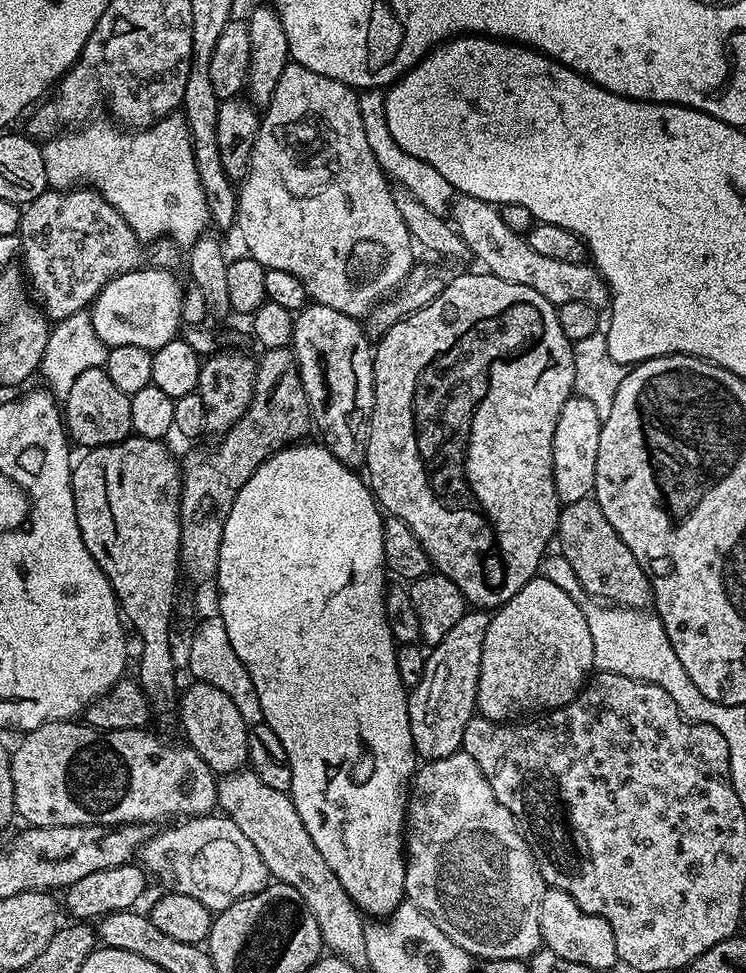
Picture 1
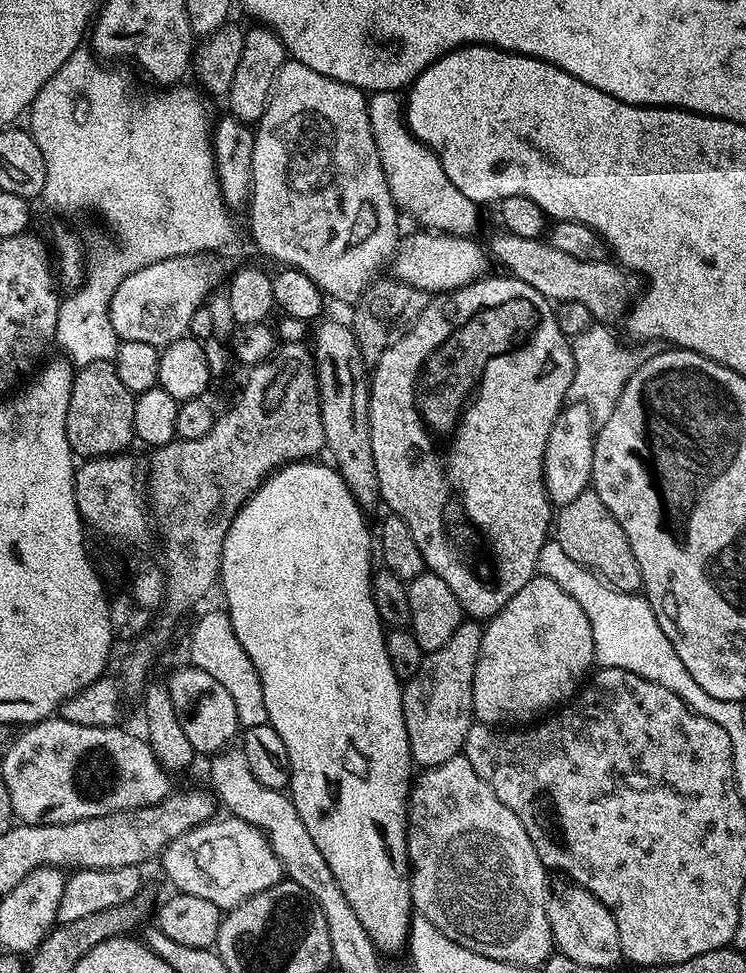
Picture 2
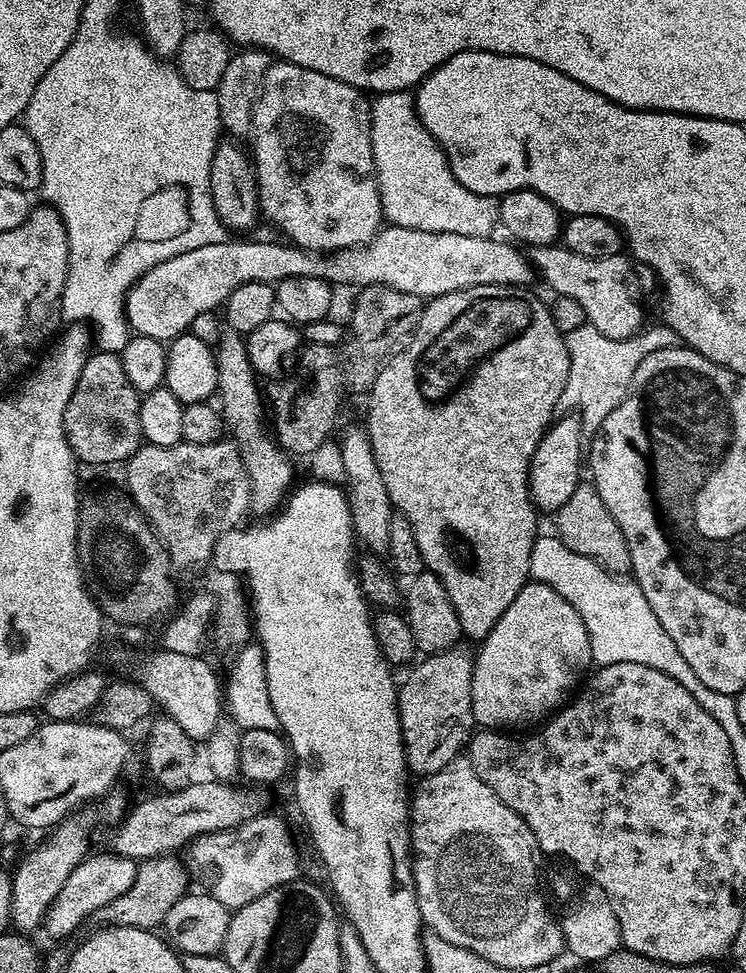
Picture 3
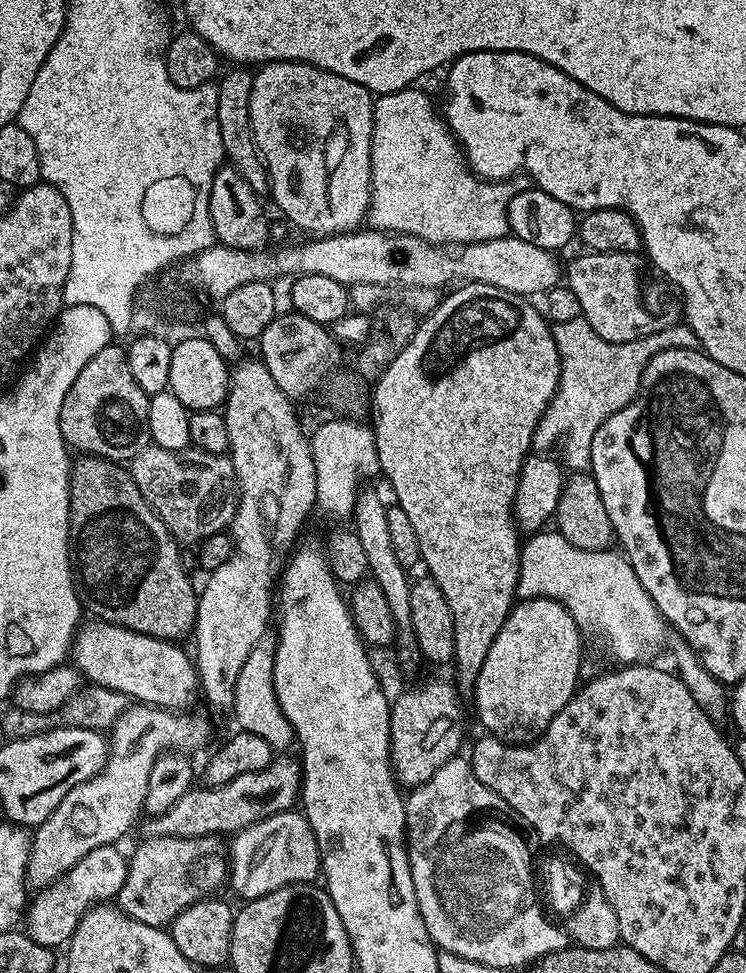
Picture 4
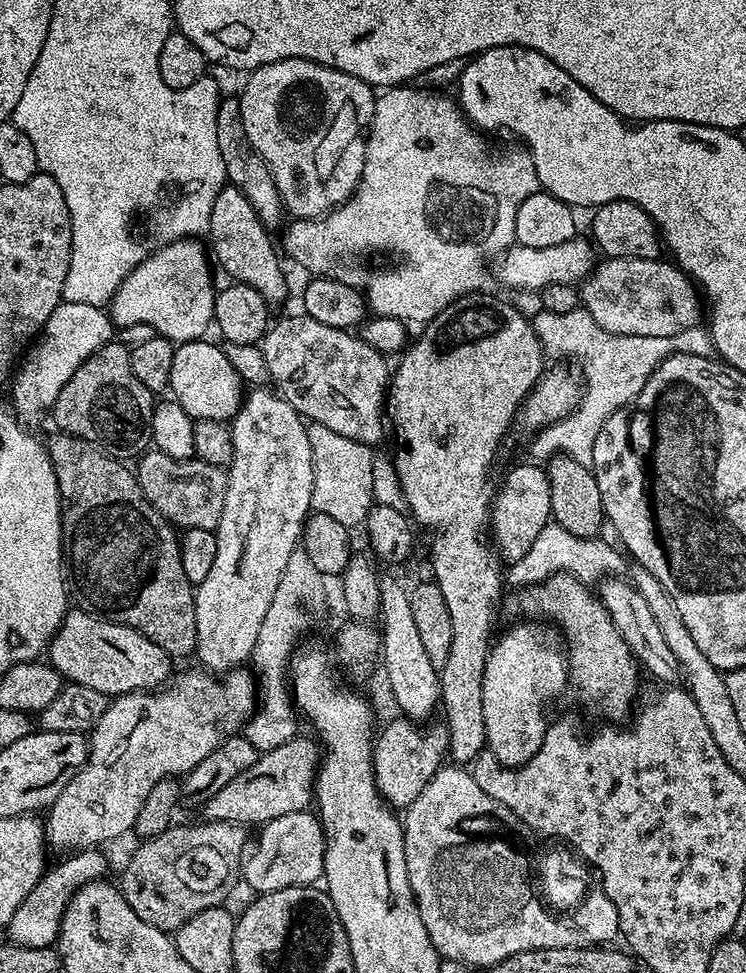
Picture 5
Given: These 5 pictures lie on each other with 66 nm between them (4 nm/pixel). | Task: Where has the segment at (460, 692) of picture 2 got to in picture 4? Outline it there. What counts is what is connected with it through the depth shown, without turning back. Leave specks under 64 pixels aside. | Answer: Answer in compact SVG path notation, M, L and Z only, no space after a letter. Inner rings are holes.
M432 676L413 688L408 688L400 697L393 699L390 704L390 758L392 773L405 789L417 788L434 778L437 770L442 770L446 762L457 759L460 743L464 740L464 708L462 697L451 679L443 680L440 676Z

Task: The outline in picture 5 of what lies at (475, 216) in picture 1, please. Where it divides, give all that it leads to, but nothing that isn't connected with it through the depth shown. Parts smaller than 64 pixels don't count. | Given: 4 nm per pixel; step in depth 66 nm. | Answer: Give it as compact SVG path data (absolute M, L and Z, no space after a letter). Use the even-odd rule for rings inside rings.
M601 259L579 285L580 303L602 330L612 336L670 338L702 320L702 293L691 276L667 259Z

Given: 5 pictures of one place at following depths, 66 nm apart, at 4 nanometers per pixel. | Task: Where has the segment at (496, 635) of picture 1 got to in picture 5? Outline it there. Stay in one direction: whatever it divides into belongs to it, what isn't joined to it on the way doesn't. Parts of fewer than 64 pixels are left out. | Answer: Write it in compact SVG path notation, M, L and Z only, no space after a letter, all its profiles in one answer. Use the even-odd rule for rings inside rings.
M528 623L532 624L510 629L489 647L486 670L482 674L486 748L504 768L522 766L542 750L542 738L546 738L550 723L549 717L544 717L544 711L563 688L569 687L568 657L561 651L557 633L542 628L541 623Z

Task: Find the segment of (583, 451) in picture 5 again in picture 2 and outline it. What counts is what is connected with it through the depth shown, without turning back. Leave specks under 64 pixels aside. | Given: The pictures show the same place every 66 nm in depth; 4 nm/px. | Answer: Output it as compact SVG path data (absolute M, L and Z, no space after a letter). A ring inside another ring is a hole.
M593 326L593 328L591 328L590 330L586 330L586 334L578 334L577 336L571 337L570 340L572 346L572 357L574 358L574 378L570 382L570 390L568 391L568 395L573 401L575 401L575 403L584 404L590 410L590 414L592 415L592 423L596 426L604 424L606 422L606 418L610 418L610 414L614 410L614 406L618 406L618 398L622 398L622 390L626 386L626 382L630 382L632 375L644 365L644 361L647 357L656 355L658 351L657 345L652 342L644 342L639 346L632 346L636 348L623 348L623 346L620 345L614 337L612 337L612 332L608 328L611 327Z

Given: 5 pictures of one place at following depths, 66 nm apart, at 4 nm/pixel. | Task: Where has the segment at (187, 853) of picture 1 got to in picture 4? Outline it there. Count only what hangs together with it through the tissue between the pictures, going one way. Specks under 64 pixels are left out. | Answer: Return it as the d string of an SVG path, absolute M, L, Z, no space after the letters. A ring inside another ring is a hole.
M293 810L274 814L262 822L246 826L242 831L235 833L231 840L232 845L229 843L226 848L230 865L230 888L232 884L233 890L241 896L241 901L247 902L265 896L291 884L307 884L321 875L322 857L318 850L318 842L314 838L314 830L310 830L310 822L303 811Z

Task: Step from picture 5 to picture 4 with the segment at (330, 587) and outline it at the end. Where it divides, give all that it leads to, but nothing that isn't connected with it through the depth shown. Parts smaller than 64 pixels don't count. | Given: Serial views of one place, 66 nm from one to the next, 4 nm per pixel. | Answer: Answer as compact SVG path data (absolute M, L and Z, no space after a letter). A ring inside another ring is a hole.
M266 633L258 640L256 646L241 668L237 676L237 684L234 686L234 706L231 715L236 718L237 729L243 732L254 733L266 742L270 742L273 751L284 752L288 746L295 743L293 727L289 719L282 713L278 705L278 698L274 693L273 670L274 654L276 653L275 635Z

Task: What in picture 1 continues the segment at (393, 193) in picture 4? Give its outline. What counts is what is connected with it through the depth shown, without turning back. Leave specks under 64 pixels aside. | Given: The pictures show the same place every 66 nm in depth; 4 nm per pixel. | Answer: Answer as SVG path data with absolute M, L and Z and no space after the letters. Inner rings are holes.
M370 88L359 93L360 109L362 110L362 127L366 130L366 142L370 142L370 150L374 150L374 158L380 163L380 167L399 187L410 190L418 202L428 209L444 214L449 211L450 205L454 199L454 189L434 166L406 154L398 142L390 134L386 126L386 114L384 113L385 93L379 88ZM396 179L396 180L395 180Z

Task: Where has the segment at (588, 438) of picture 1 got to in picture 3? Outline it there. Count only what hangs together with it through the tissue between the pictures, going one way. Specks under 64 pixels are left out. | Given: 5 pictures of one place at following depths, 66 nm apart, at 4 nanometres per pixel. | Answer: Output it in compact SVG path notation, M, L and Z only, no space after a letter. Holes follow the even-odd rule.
M576 414L561 415L544 431L528 464L528 487L532 489L532 503L541 513L554 514L566 506L570 494L574 494L574 490L582 483L580 464L582 468L582 449L585 444L586 437L582 434L580 417Z

